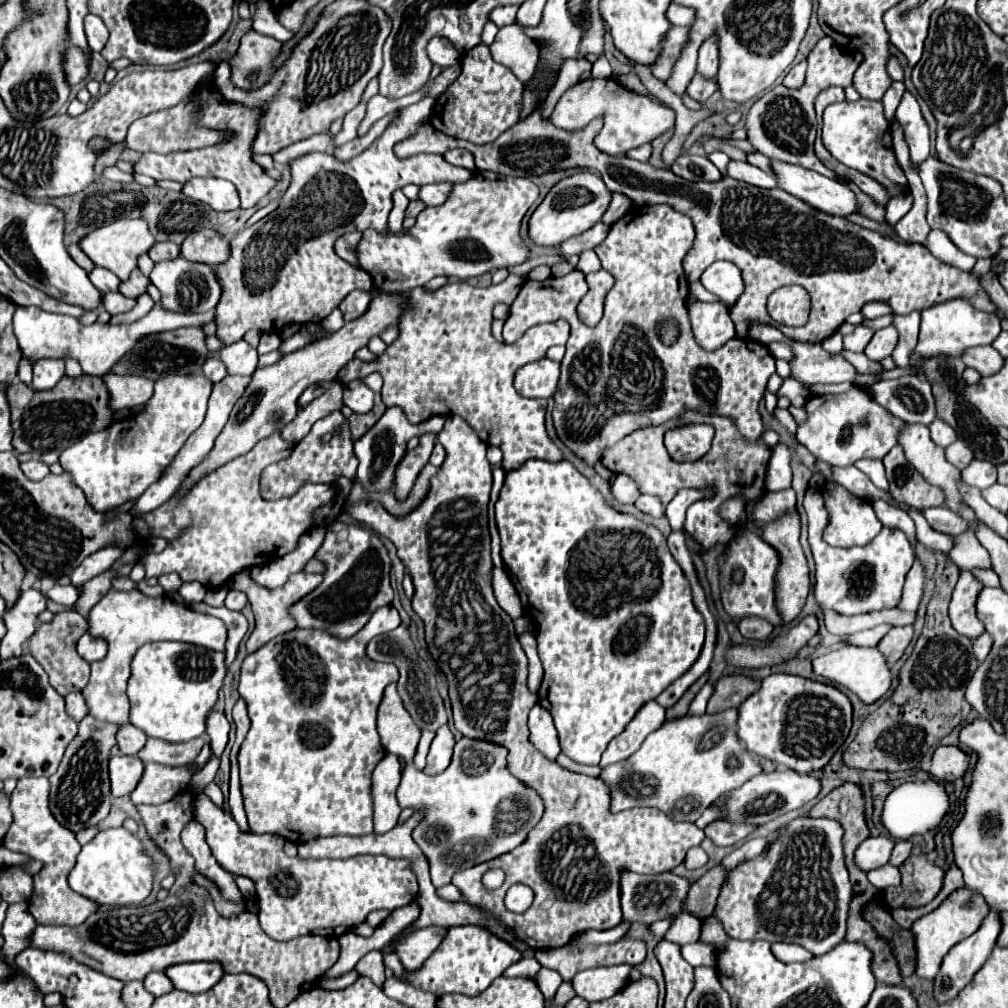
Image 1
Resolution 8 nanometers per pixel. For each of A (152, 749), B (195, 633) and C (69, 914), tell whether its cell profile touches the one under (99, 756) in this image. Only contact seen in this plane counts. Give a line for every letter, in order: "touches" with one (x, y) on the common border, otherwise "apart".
A: apart
B: touches (103, 721)
C: touches (51, 812)

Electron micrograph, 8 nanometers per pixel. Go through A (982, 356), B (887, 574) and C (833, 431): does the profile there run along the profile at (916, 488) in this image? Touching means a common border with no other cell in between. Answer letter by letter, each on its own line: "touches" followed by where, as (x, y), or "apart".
A: apart
B: apart
C: touches (888, 451)

